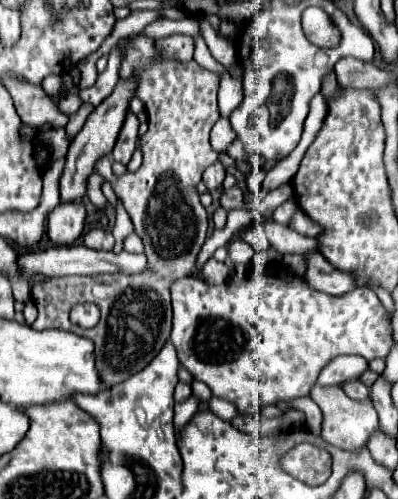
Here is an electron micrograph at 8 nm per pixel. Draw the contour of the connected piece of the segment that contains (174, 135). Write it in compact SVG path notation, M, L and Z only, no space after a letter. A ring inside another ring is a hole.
M132 34L118 42L124 50L120 64L120 80L136 76L136 92L148 112L148 132L142 138L142 166L136 172L126 172L116 178L112 174L112 154L102 156L96 163L97 172L112 182L114 192L120 196L126 212L132 218L134 232L144 242L148 268L140 274L96 274L96 276L70 276L48 278L30 288L30 298L38 308L34 330L58 328L84 336L94 342L94 358L100 380L106 388L124 382L150 364L162 350L172 328L170 286L174 280L186 276L196 262L198 250L206 240L208 214L200 204L196 184L202 172L218 160L216 150L208 142L208 134L218 116L216 94L220 76L190 62L160 58L156 40L150 36ZM80 300L92 300L100 306L100 322L96 328L82 330L74 326L68 312Z

